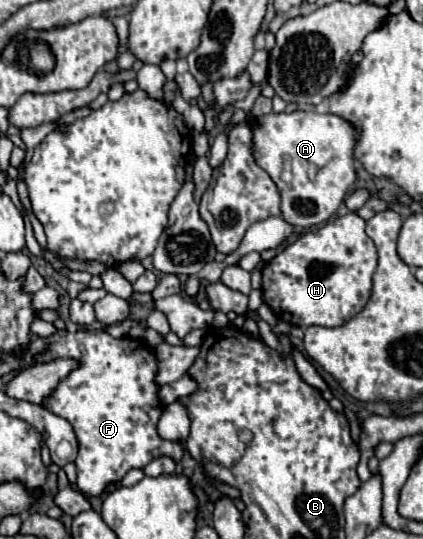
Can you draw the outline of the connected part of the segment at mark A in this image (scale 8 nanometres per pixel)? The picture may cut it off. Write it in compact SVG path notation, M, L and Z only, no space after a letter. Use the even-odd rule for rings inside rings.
M294 111L258 117L252 125L252 155L280 191L282 219L300 229L326 223L356 181L354 127L332 113ZM285 163L291 172L288 183L280 179Z

